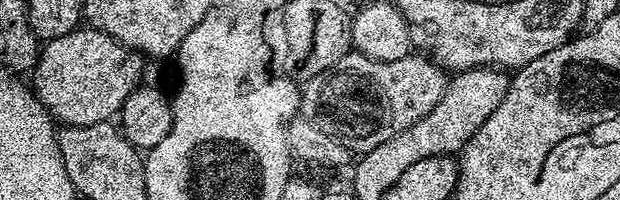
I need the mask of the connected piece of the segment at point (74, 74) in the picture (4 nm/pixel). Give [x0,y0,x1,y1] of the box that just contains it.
[30,25,146,127]

